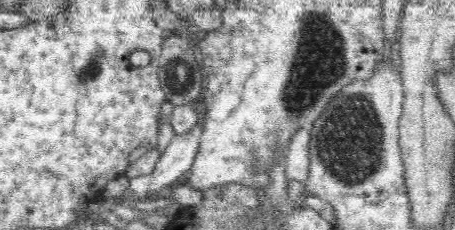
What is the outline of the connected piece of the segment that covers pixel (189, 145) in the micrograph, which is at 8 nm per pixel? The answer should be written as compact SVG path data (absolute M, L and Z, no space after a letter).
M195 122L189 131L176 133L163 150L153 173L131 179L129 188L122 198L125 201L147 200L153 192L166 191L169 185L182 181L184 173L193 163L203 131L203 125Z

